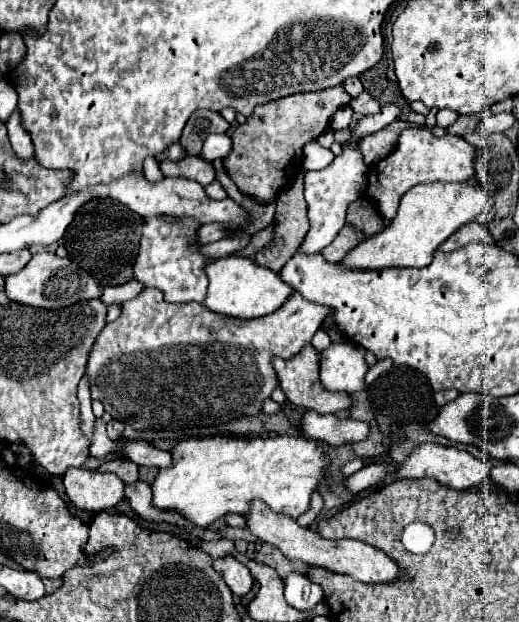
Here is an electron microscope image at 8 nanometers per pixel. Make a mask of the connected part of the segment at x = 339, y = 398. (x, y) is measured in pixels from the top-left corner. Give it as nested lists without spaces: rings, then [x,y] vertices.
[[[306,346],[302,352],[298,352],[298,356],[290,358],[290,360],[276,360],[274,368],[276,368],[278,380],[280,380],[280,388],[284,390],[286,398],[294,406],[300,406],[304,410],[314,410],[318,414],[336,414],[340,410],[352,408],[350,394],[328,392],[322,388],[322,384],[318,384],[318,352],[312,346]]]

